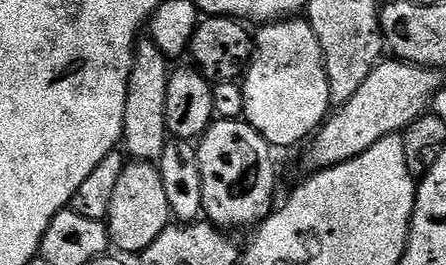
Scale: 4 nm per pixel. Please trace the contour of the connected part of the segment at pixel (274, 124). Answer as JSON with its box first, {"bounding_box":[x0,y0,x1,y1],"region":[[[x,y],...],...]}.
{"bounding_box":[240,19,332,147],"region":[[[306,19],[272,21],[259,29],[262,30],[253,38],[250,60],[240,81],[244,91],[244,119],[272,147],[301,146],[321,129],[332,109],[316,31],[312,31]]]}

